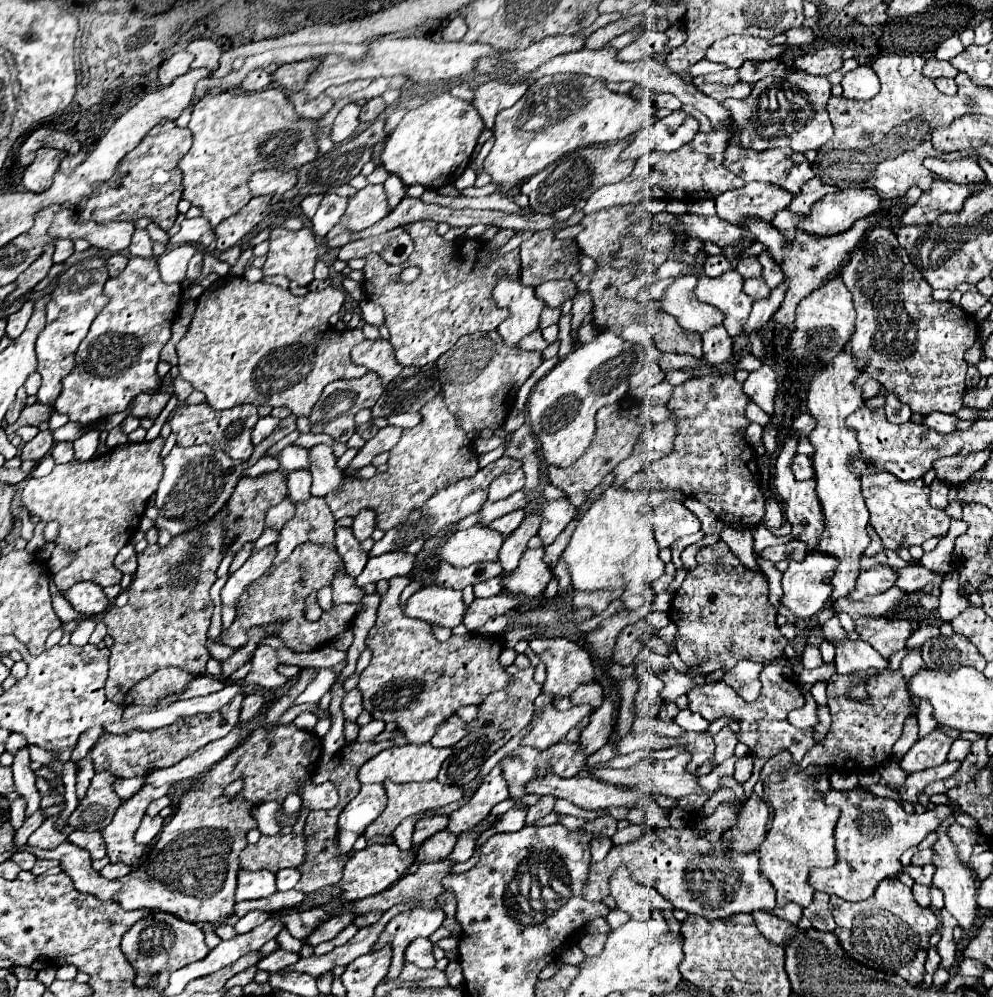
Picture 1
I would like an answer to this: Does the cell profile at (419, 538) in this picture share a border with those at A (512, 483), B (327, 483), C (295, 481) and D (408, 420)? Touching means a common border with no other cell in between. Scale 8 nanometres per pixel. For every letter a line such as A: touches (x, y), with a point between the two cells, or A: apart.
A: touches (496, 477)
B: apart
C: apart
D: apart

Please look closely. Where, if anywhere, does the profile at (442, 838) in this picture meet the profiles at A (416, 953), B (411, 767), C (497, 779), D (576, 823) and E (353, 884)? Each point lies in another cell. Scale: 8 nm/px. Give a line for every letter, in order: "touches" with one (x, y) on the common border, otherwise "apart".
A: apart
B: apart
C: touches (451, 832)
D: apart
E: touches (416, 854)

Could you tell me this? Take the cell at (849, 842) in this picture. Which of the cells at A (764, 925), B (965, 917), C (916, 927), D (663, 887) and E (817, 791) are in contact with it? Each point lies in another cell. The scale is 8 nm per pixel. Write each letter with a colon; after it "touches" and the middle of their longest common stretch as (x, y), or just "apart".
A: apart
B: touches (943, 820)
C: touches (861, 900)
D: apart
E: touches (833, 844)

